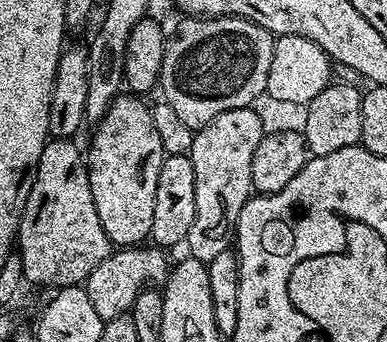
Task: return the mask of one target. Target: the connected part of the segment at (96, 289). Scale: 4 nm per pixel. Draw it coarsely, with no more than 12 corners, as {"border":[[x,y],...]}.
{"border":[[156,246],[110,251],[83,282],[103,322],[124,316],[171,260]]}

